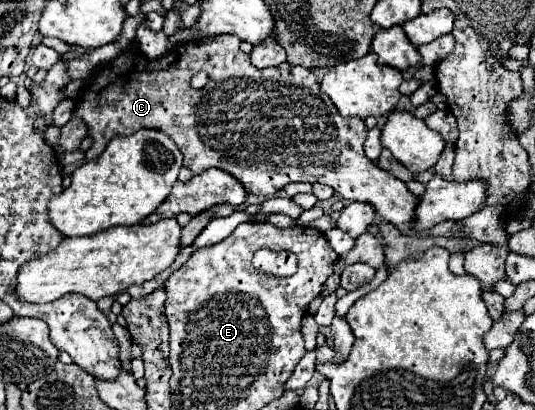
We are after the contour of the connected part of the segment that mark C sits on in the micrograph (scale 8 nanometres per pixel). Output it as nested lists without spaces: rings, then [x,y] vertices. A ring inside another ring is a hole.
[[[223,34],[209,44],[185,42],[157,60],[147,60],[141,50],[129,48],[127,54],[109,62],[111,66],[97,68],[97,74],[89,78],[83,100],[75,110],[75,114],[81,114],[89,126],[89,136],[93,138],[93,146],[85,152],[87,160],[95,160],[115,136],[129,136],[141,128],[155,128],[165,132],[177,144],[183,154],[183,166],[193,174],[201,174],[209,168],[221,168],[239,178],[249,194],[257,196],[271,196],[291,182],[321,182],[331,186],[343,200],[357,200],[375,206],[377,214],[397,226],[403,234],[417,234],[413,232],[417,198],[401,180],[381,170],[375,162],[369,162],[363,150],[363,142],[367,138],[363,120],[343,118],[329,96],[321,92],[317,76],[311,70],[291,66],[289,62],[281,64],[281,68],[257,70],[249,62],[249,54],[245,54],[239,44],[241,40],[237,36]],[[199,70],[209,74],[209,84],[203,90],[193,90],[189,82]]]

